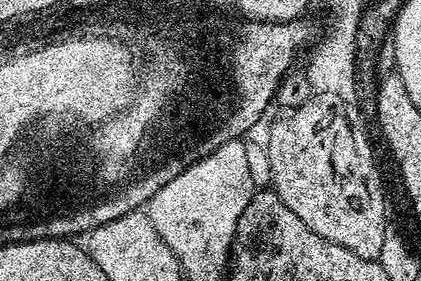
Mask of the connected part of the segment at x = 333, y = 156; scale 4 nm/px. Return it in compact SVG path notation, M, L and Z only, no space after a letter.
M320 92L308 98L292 118L276 122L268 134L266 149L272 173L271 189L318 236L338 244L363 258L376 260L382 252L386 224L384 224L384 190L380 187L380 174L372 159L372 146L360 127L354 111L348 107L343 93Z

